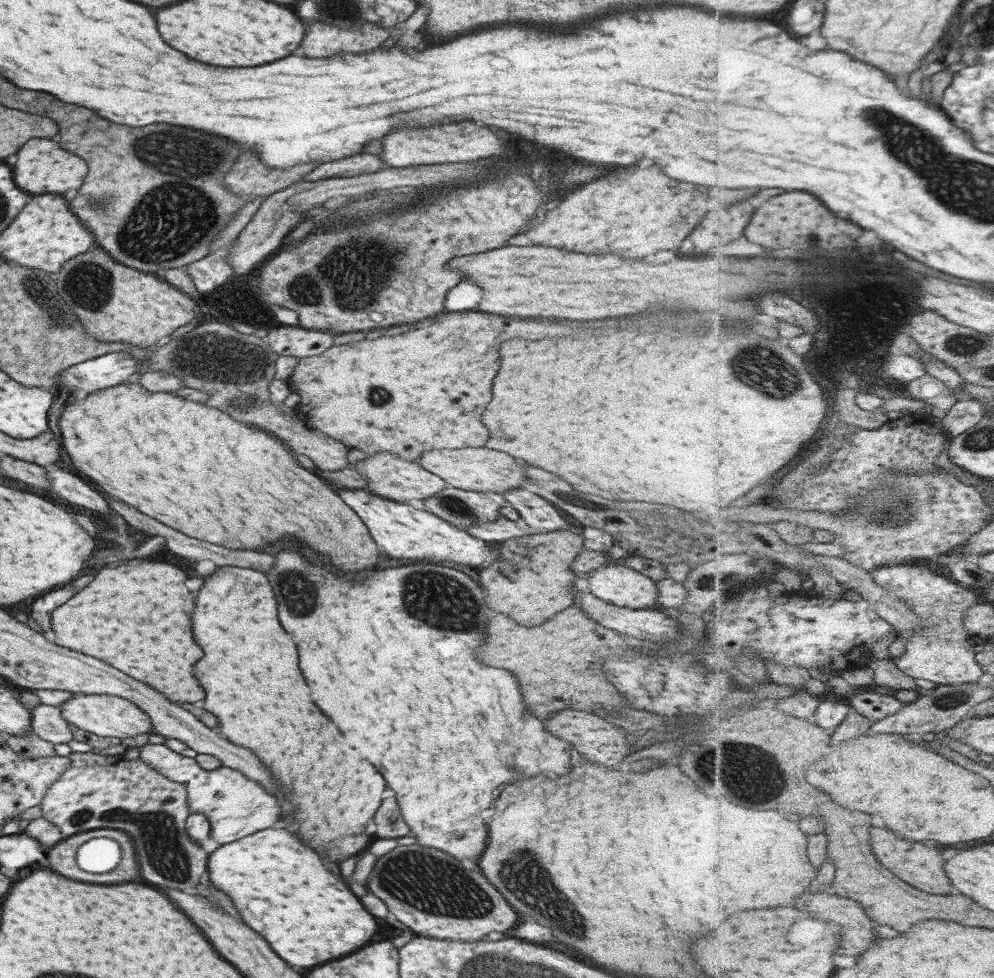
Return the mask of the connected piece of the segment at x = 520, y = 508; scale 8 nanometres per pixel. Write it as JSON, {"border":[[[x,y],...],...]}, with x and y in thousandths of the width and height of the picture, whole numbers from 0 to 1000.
{"border":[[[521,498],[510,501],[505,506],[531,538],[539,542],[558,543],[569,538],[569,532],[563,527],[561,519],[536,503]]]}

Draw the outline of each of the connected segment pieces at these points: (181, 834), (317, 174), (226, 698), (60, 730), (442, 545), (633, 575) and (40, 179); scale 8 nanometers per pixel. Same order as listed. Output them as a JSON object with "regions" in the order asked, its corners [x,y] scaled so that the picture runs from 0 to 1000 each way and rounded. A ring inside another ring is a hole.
{"regions":[[[[94,769],[73,770],[68,773],[70,783],[62,790],[60,798],[47,808],[39,825],[42,836],[60,848],[63,857],[73,853],[82,853],[85,849],[97,847],[115,847],[125,849],[133,855],[143,896],[149,902],[167,906],[167,908],[195,908],[201,903],[203,894],[208,890],[210,873],[202,864],[193,859],[187,851],[186,840],[191,835],[188,808],[184,802],[169,798],[148,779],[139,777],[129,778],[125,772],[101,773]]],[[[360,157],[360,160],[340,164],[340,166],[324,168],[316,176],[308,178],[305,184],[318,186],[329,182],[352,182],[370,176],[380,176],[388,171],[389,168],[384,166],[380,160],[376,160],[376,157]]],[[[219,581],[199,605],[193,640],[195,652],[205,665],[205,673],[195,681],[195,691],[207,706],[205,724],[219,734],[221,748],[231,759],[254,767],[274,787],[286,818],[298,828],[294,834],[298,834],[296,838],[302,845],[302,859],[314,867],[322,867],[318,869],[320,873],[344,865],[340,879],[348,879],[368,867],[370,861],[373,863],[374,856],[358,855],[368,855],[368,840],[382,826],[388,800],[370,779],[358,781],[362,785],[358,789],[364,793],[346,793],[350,796],[346,800],[340,791],[344,789],[340,787],[344,781],[334,783],[334,775],[328,775],[330,779],[324,781],[326,765],[320,765],[326,763],[324,753],[332,753],[332,765],[346,763],[342,759],[342,746],[312,714],[312,703],[300,683],[298,658],[280,636],[278,611],[268,589],[258,583]],[[296,720],[304,720],[304,724],[294,726]],[[312,763],[316,767],[310,767]],[[312,769],[320,769],[320,775],[310,775]],[[310,777],[320,777],[322,783],[316,781],[316,787],[308,787],[306,779]]],[[[40,720],[31,730],[31,746],[42,757],[55,762],[67,761],[73,756],[69,740],[61,732],[60,723]]],[[[338,500],[340,507],[365,532],[373,549],[389,569],[406,575],[459,575],[478,583],[487,581],[487,575],[504,573],[503,564],[491,559],[486,552],[463,542],[450,532],[431,522],[416,520],[410,514],[384,509],[366,500]]],[[[623,575],[595,583],[591,593],[593,605],[612,618],[637,623],[664,621],[659,594]]],[[[32,141],[28,143],[16,157],[16,168],[12,172],[14,186],[18,192],[32,196],[32,198],[44,198],[44,196],[56,196],[62,198],[72,192],[80,192],[87,180],[87,166],[82,166],[78,158],[62,153],[64,148],[58,149],[52,143],[46,141]]]]}

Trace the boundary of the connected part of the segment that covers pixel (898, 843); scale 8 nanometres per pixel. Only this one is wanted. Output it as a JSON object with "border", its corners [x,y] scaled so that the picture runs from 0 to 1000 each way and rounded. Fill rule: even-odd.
{"border":[[[879,847],[877,853],[879,853],[878,866],[883,879],[918,906],[936,914],[950,915],[964,914],[966,912],[964,908],[960,908],[960,904],[958,904],[958,900],[956,900],[956,896],[952,892],[952,877],[948,873],[948,869],[936,867],[936,865],[930,865],[930,863],[924,863],[924,861],[920,863],[920,861],[907,859],[907,857],[903,857],[901,853],[897,853],[891,847]]]}

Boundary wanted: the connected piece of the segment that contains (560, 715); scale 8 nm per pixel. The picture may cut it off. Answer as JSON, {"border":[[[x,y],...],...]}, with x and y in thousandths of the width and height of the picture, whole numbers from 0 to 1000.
{"border":[[[563,726],[549,736],[547,746],[563,757],[569,757],[574,765],[581,767],[582,771],[594,779],[616,783],[616,781],[622,781],[632,771],[632,761],[630,761],[632,751],[620,744],[610,734],[604,734],[598,730],[590,730],[584,726]]]}

